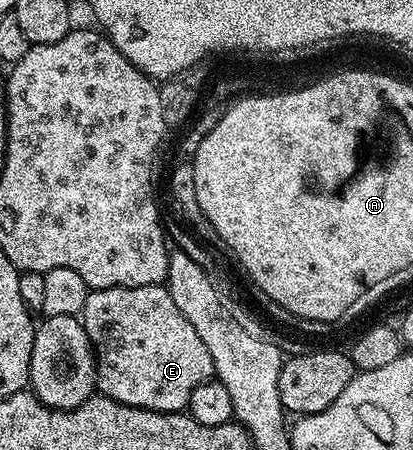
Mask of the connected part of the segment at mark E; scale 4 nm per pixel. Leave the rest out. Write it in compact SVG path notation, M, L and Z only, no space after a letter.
M164 284L93 288L86 298L82 321L95 352L95 391L114 402L155 412L182 412L187 409L194 389L213 379L214 362L210 358L210 350L206 350L202 338L198 338L194 326L186 322L182 310L174 306L174 298L170 298Z

